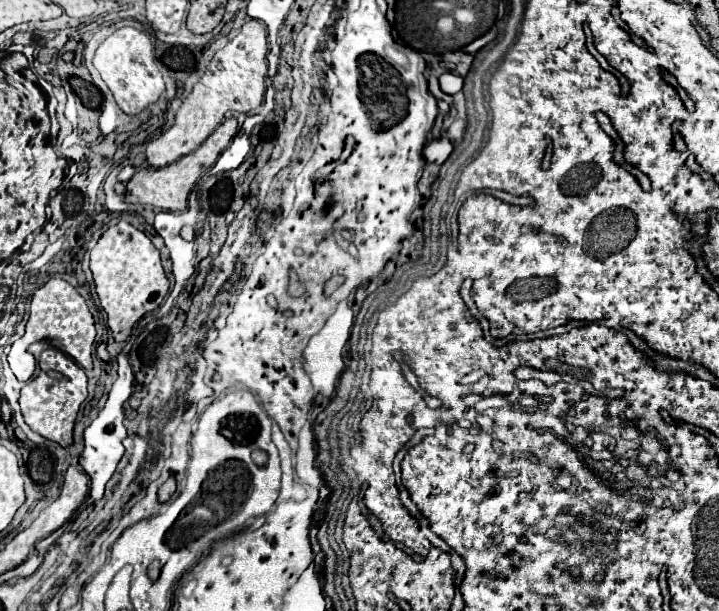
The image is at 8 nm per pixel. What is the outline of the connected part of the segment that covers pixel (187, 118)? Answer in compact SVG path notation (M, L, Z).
M248 20L242 26L240 34L214 54L206 72L194 84L192 92L184 98L180 110L176 112L174 126L166 130L160 138L148 142L146 148L148 166L160 168L196 150L204 142L204 138L208 138L208 134L216 130L216 126L224 120L228 110L244 114L256 110L262 104L266 92L266 72L268 72L266 54L268 54L266 26L262 26L262 22Z

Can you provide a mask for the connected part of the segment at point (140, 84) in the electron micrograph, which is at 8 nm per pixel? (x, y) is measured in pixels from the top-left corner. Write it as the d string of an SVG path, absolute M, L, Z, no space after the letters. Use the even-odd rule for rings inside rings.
M124 26L124 28L118 28L114 34L110 34L98 46L92 64L100 72L100 78L106 82L106 86L112 90L122 112L126 114L142 112L148 104L156 102L164 94L164 80L154 60L152 38L150 34L134 26Z

